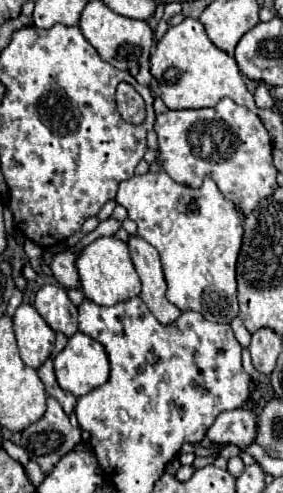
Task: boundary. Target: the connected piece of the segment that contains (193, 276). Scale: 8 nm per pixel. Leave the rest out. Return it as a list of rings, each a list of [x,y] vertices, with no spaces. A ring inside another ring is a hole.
[[[163,170],[157,174],[133,176],[119,184],[115,202],[125,206],[129,218],[137,222],[137,234],[153,244],[161,256],[161,266],[167,282],[167,300],[179,310],[195,310],[211,322],[229,324],[239,314],[237,284],[235,284],[235,262],[241,248],[243,220],[245,216],[235,210],[235,206],[219,192],[211,178],[205,178],[201,188],[189,188],[173,182]]]

